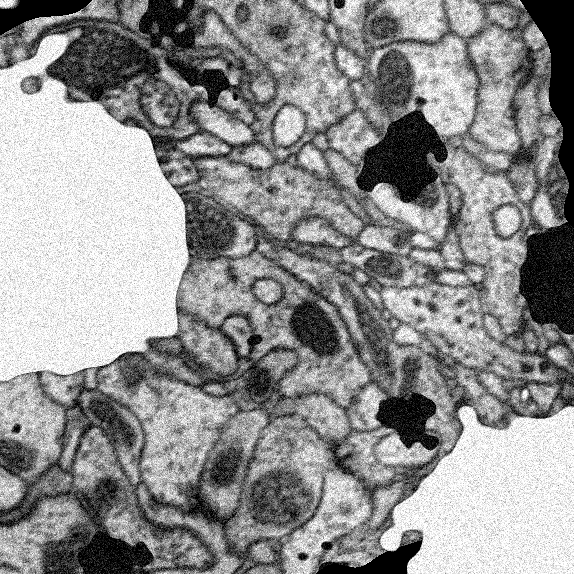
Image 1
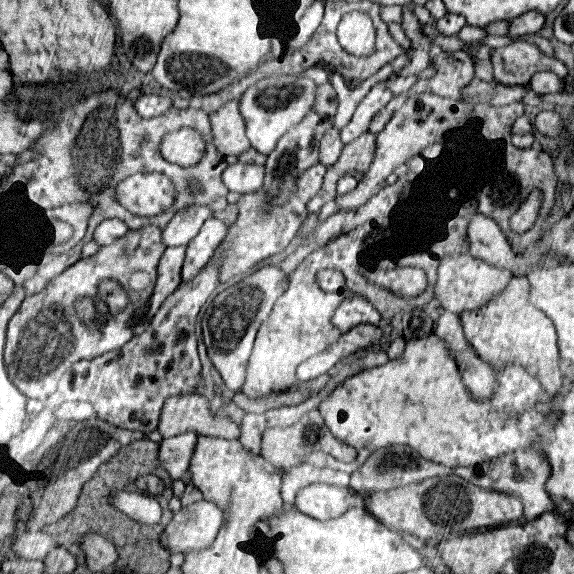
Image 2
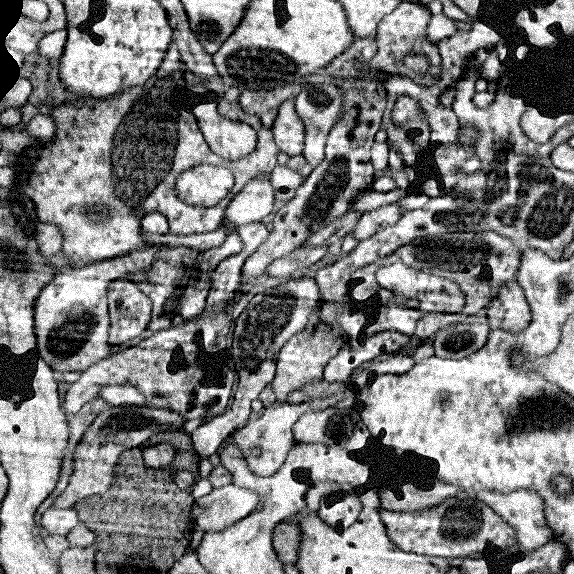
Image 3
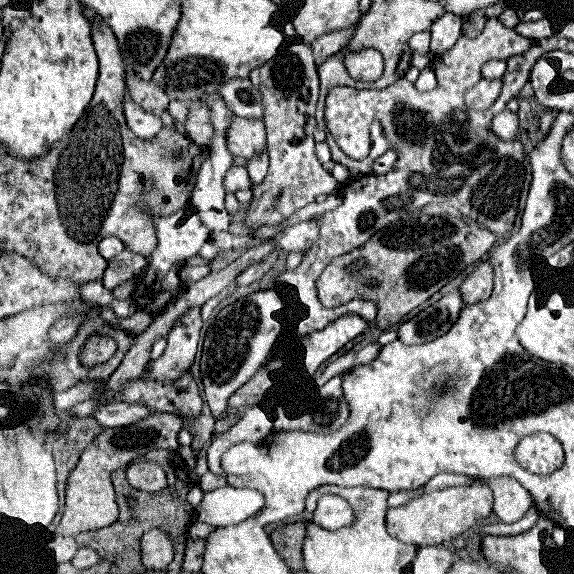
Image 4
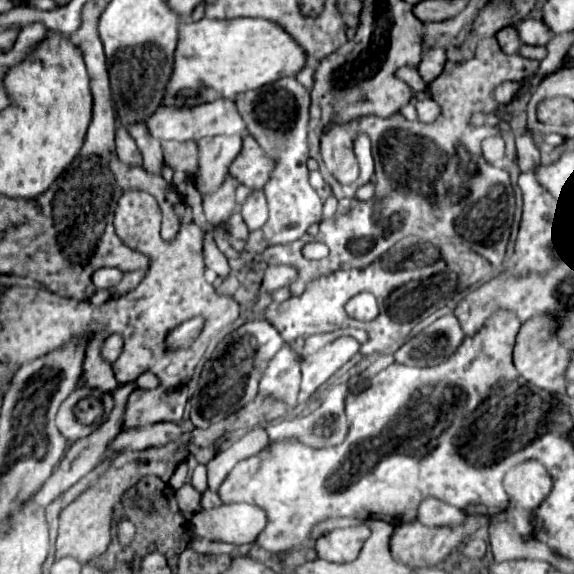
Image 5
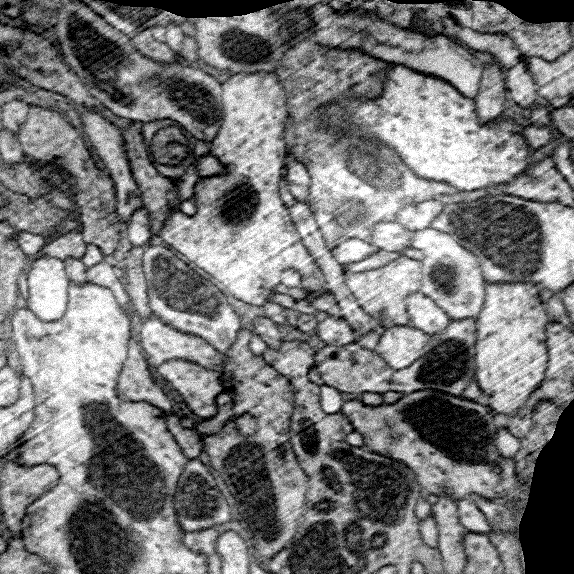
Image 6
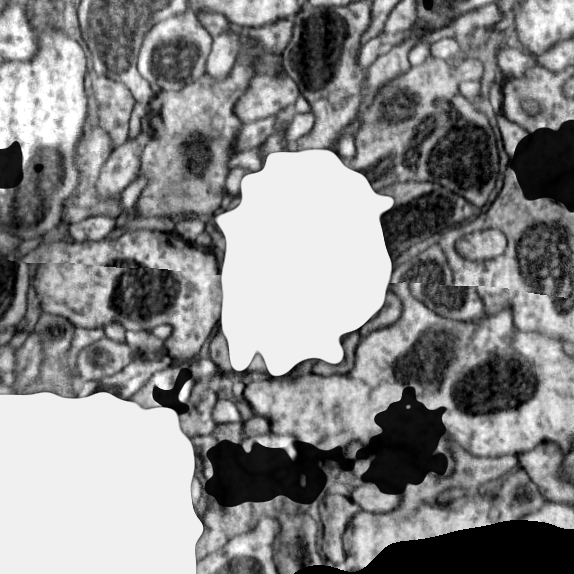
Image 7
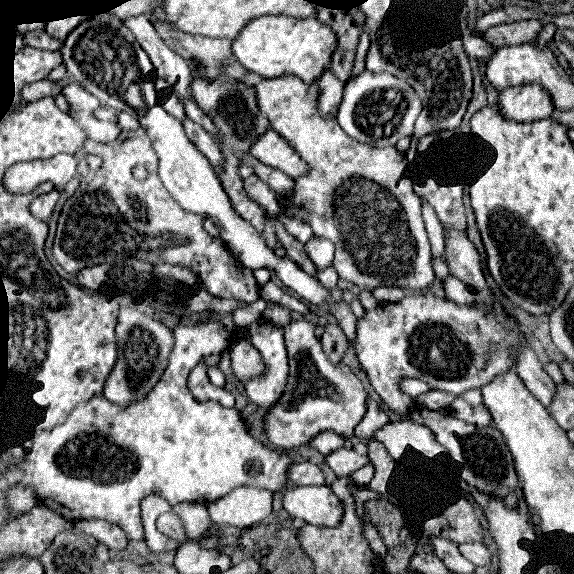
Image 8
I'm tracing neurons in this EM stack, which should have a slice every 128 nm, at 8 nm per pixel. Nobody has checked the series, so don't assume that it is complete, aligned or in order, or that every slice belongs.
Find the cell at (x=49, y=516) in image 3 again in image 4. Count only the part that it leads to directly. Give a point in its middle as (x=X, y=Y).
(x=61, y=550)

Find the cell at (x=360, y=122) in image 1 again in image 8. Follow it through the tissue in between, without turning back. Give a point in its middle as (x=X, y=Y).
(x=269, y=150)

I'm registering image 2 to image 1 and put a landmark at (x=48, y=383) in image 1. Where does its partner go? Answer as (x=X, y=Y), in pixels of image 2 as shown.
(x=321, y=509)

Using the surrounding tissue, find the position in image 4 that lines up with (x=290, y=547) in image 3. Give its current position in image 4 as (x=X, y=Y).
(x=282, y=547)

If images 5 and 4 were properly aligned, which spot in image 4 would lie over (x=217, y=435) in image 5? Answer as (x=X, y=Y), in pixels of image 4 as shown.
(x=224, y=410)

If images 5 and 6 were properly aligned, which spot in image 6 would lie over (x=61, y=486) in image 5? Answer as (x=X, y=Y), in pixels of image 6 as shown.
(x=99, y=111)

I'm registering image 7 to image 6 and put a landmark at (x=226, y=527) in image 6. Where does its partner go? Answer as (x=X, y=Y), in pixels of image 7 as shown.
(x=448, y=251)

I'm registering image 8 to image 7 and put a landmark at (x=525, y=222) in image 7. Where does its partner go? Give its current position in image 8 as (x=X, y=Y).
(x=35, y=293)

